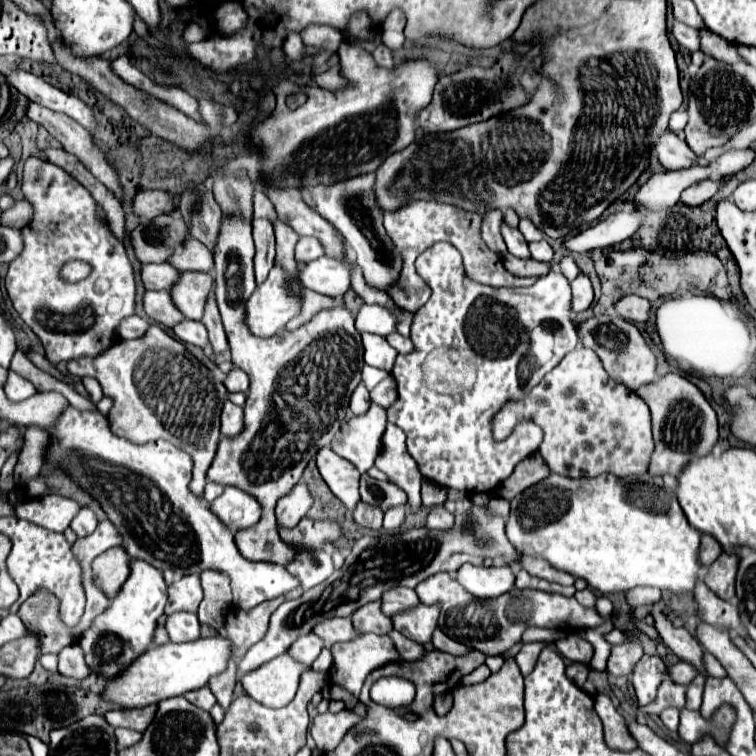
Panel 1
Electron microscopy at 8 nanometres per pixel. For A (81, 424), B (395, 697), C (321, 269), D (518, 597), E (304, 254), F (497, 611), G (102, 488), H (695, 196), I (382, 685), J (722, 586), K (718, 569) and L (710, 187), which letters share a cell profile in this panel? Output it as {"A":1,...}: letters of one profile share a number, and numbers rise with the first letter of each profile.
{"A":1,"B":2,"C":3,"D":4,"E":5,"F":4,"G":1,"H":6,"I":2,"J":7,"K":7,"L":6}

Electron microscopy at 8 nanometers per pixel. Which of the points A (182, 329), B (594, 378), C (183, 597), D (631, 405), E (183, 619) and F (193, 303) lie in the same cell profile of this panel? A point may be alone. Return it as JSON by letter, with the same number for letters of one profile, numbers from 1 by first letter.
{"A":1,"B":2,"C":3,"D":2,"E":4,"F":5}

